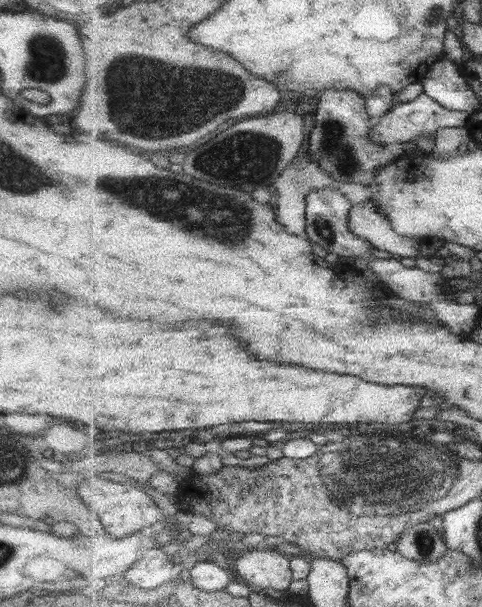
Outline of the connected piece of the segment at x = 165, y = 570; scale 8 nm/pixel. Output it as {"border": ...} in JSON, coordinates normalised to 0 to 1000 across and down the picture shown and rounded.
{"border":[[[311,908],[295,924],[280,924],[266,936],[261,957],[295,970],[324,970],[369,954],[378,937],[384,936],[371,923],[351,921],[344,909]]]}

